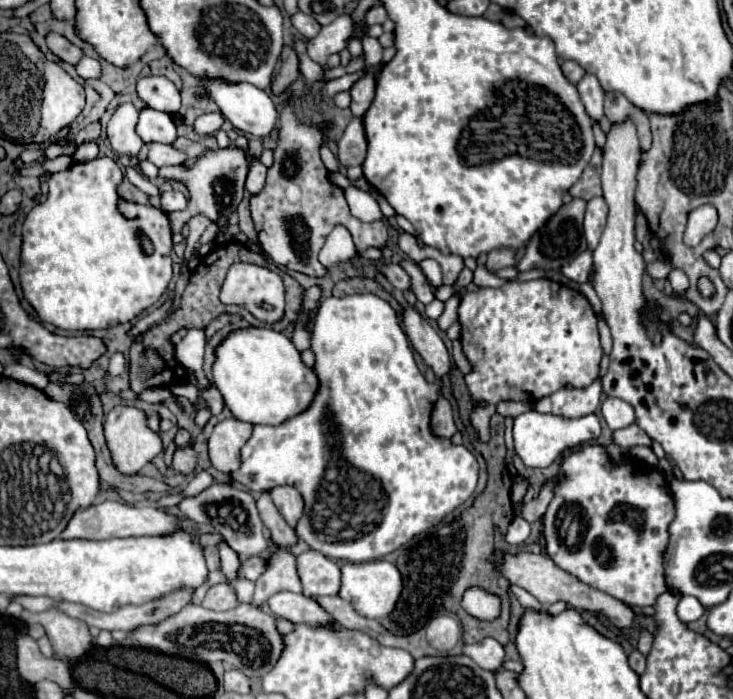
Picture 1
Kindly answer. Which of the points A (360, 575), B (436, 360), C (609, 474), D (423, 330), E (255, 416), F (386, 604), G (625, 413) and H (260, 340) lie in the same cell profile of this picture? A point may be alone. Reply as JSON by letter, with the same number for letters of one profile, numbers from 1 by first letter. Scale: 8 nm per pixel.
{"A":1,"B":2,"C":3,"D":2,"E":4,"F":1,"G":5,"H":4}

